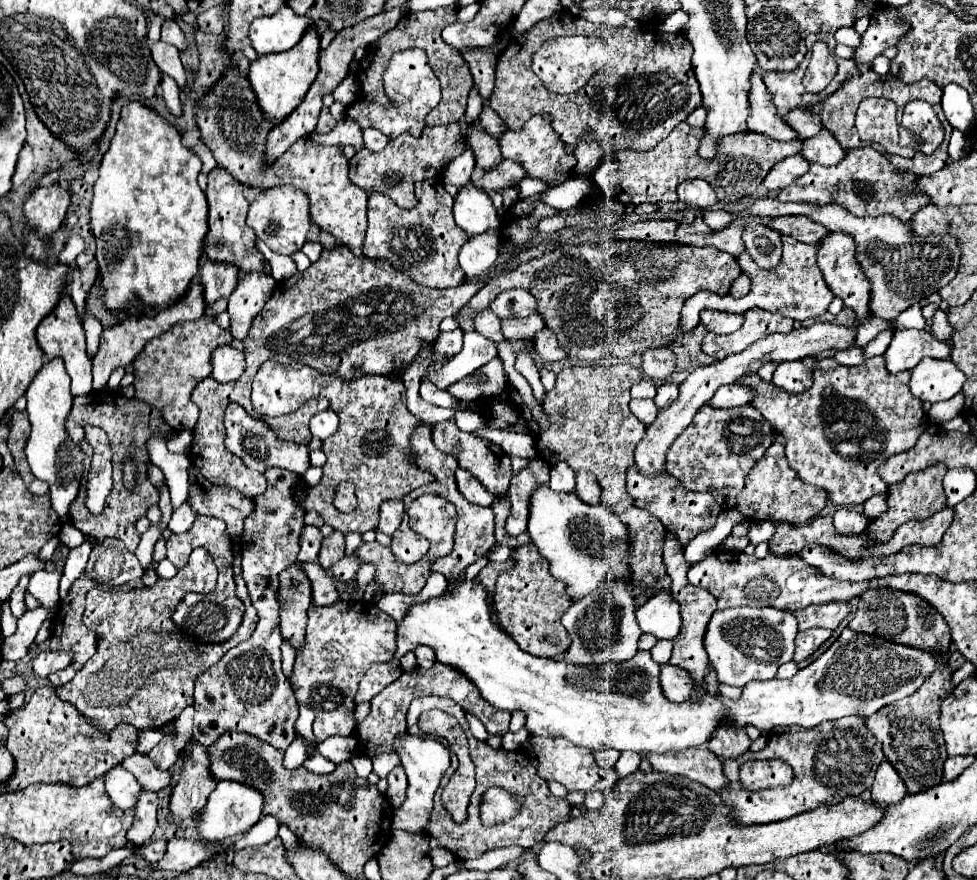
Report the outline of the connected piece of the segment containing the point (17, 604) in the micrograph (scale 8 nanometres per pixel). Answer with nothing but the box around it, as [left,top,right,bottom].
[10,576,29,619]

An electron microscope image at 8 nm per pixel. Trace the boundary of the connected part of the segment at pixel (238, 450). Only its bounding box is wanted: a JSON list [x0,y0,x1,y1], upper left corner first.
[224,402,310,478]

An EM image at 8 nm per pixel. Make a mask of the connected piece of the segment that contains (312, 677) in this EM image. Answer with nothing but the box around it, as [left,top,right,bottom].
[290,602,396,742]

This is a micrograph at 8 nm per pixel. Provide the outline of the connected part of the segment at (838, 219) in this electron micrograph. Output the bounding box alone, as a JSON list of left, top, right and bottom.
[702,198,960,320]

